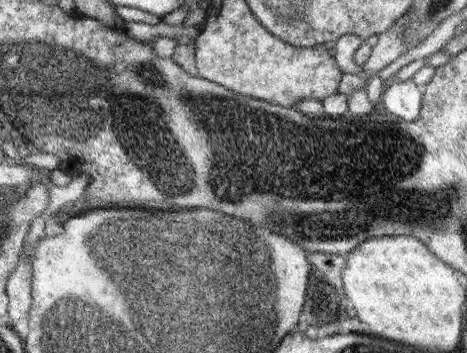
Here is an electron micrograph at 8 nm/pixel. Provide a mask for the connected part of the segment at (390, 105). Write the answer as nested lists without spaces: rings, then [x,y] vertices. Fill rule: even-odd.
[[[412,79],[393,81],[384,86],[380,100],[387,115],[413,122],[421,110],[422,91],[423,89],[413,83]]]

